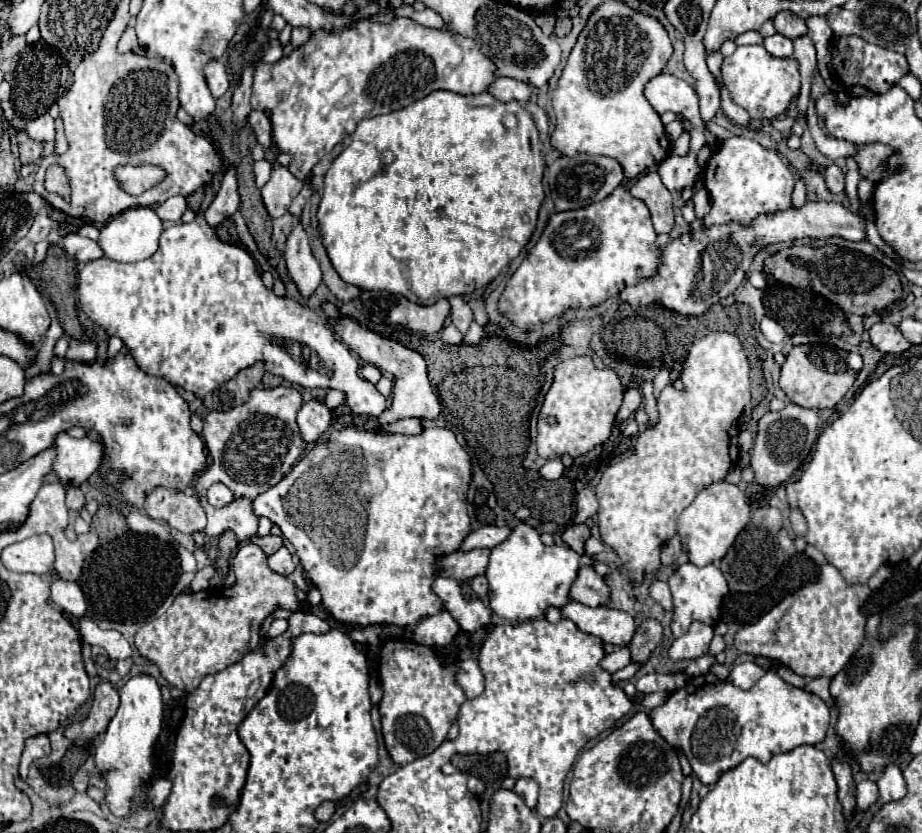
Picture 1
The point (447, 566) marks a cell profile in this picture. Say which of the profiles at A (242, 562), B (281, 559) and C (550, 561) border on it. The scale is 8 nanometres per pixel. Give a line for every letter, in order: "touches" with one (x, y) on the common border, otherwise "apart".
A: apart
B: apart
C: touches (488, 561)

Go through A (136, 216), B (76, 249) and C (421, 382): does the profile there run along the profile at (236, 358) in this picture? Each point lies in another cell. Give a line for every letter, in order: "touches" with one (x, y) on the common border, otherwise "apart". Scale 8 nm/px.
A: touches (136, 261)
B: touches (91, 260)
C: touches (343, 342)

